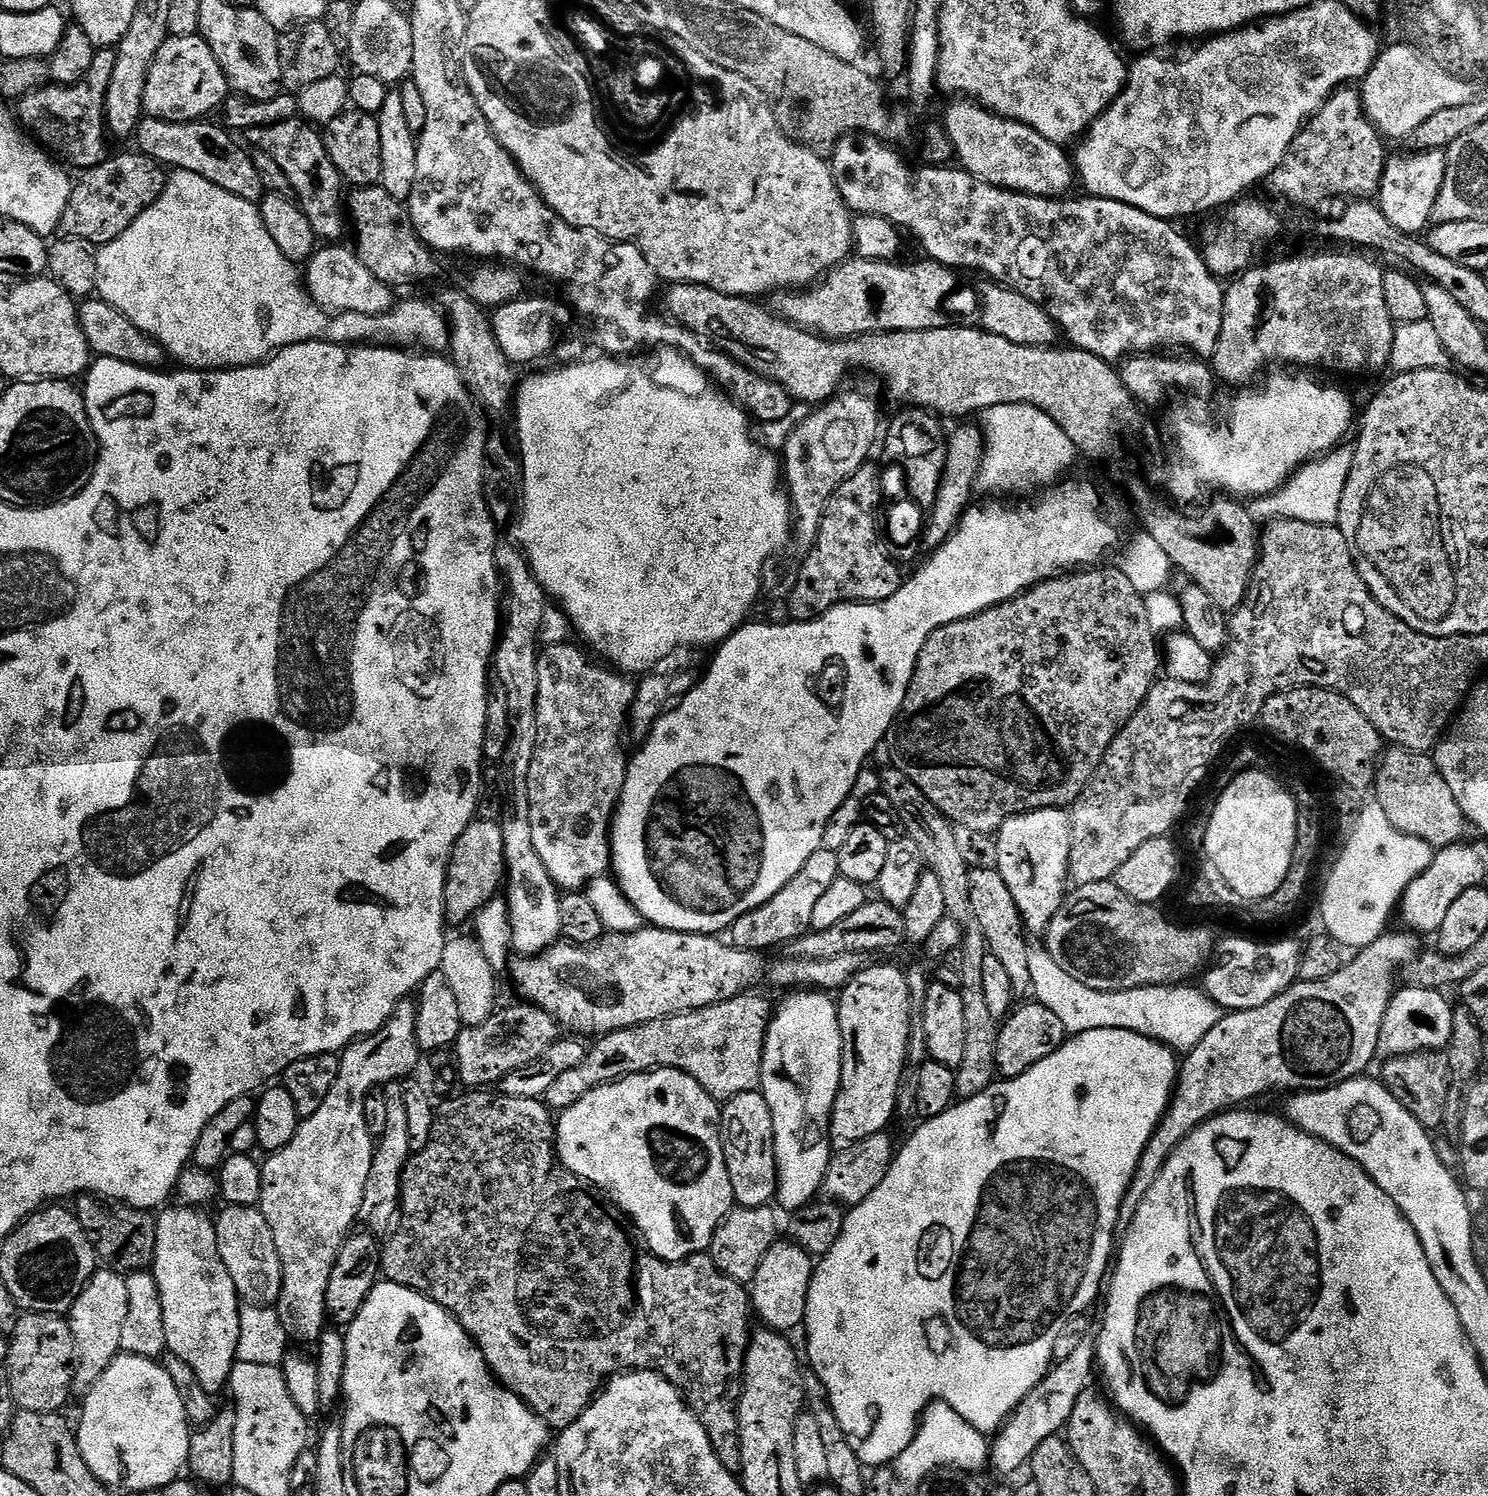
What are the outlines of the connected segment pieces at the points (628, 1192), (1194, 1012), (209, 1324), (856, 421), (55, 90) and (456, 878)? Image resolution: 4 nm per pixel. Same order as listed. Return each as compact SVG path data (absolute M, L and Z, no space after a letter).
M656 1068L652 1072L639 1072L623 1076L622 1079L614 1080L611 1084L603 1084L590 1090L590 1094L582 1094L582 1098L578 1098L578 1102L574 1102L574 1106L565 1108L559 1113L556 1120L556 1159L563 1168L570 1170L593 1188L606 1194L607 1199L624 1211L631 1227L638 1233L643 1247L651 1255L657 1256L660 1260L678 1262L687 1256L707 1253L711 1249L712 1239L718 1226L734 1207L734 1186L730 1186L730 1170L726 1170L726 1158L720 1137L721 1111L721 1105L710 1094L706 1094L706 1090L702 1090L702 1086L697 1080L690 1078L690 1074L677 1068Z
M1029 943L1028 950L1035 999L1042 1006L1054 1010L1054 1015L1062 1021L1065 1033L1075 1034L1103 1028L1130 1030L1134 1034L1156 1040L1159 1044L1167 1044L1177 1053L1187 1054L1220 1021L1222 1009L1199 987L1154 986L1121 992L1090 990L1090 986L1082 986L1082 982L1074 982L1074 978L1070 978L1070 974L1066 974L1066 970L1062 970L1054 958L1050 958L1043 943Z
M196 1206L175 1207L165 1207L156 1216L156 1245L150 1265L151 1274L158 1286L158 1294L162 1298L162 1322L166 1326L167 1351L182 1358L182 1362L186 1362L186 1366L194 1370L202 1390L219 1394L223 1388L225 1391L229 1387L232 1366L237 1363L242 1301L236 1292L234 1278L230 1278L230 1270L226 1270L226 1262L222 1262L218 1254L218 1234L213 1217L208 1217L204 1213L207 1211Z
M844 390L809 411L808 417L790 434L782 449L782 476L792 502L795 547L811 548L834 490L838 490L850 474L869 463L871 456L868 455L879 432L881 435L882 424L880 428L880 408L875 398L864 392Z
M116 48L99 49L90 70L77 84L49 83L47 88L31 92L19 101L18 123L21 129L65 165L73 164L79 170L87 170L98 166L110 155L110 133L104 121L104 103L106 90L110 90L110 77L114 75L116 53Z
M473 818L466 826L466 830L462 830L462 838L454 842L454 850L448 860L448 873L444 887L445 921L449 925L464 924L467 920L469 923L491 900L497 899L505 880L500 821Z

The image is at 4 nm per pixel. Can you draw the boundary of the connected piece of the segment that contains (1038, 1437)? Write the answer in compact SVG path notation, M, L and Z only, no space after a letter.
M1089 1334L1082 1338L1082 1342L1078 1342L1068 1357L1053 1363L1042 1382L1038 1382L1038 1386L1034 1386L1034 1390L1022 1398L1020 1405L995 1433L990 1444L991 1467L996 1467L1000 1472L1016 1472L1023 1464L1025 1467L1031 1461L1034 1450L1038 1450L1046 1438L1060 1436L1068 1427L1074 1406L1078 1406L1078 1398L1089 1391L1091 1384L1088 1383L1096 1367L1096 1336Z

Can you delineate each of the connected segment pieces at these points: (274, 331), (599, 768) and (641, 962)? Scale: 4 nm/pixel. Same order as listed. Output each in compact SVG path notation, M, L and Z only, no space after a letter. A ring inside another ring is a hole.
M179 170L173 171L171 175L167 177L162 194L158 198L158 202L154 202L154 206L150 206L142 215L136 219L133 224L126 229L124 233L118 238L114 238L114 242L103 245L98 251L98 282L96 283L96 291L99 299L105 300L108 304L113 304L122 314L126 314L126 318L130 318L130 322L134 322L134 326L138 326L142 329L146 335L152 336L154 339L163 346L165 353L169 357L172 356L176 360L181 360L181 365L187 366L192 370L219 370L221 368L245 368L251 364L262 364L265 360L276 355L276 353L283 350L283 348L289 348L295 344L305 344L306 342L314 342L315 340L323 340L326 344L342 344L345 346L395 346L401 350L412 350L417 346L415 344L421 344L421 349L427 350L432 354L444 354L449 351L452 343L452 329L448 323L447 315L443 308L437 306L435 303L432 304L428 300L404 300L397 303L389 312L383 312L377 316L371 316L370 314L358 314L357 312L346 312L343 314L333 314L329 309L320 307L317 304L316 299L308 293L305 281L302 279L302 272L297 265L290 262L290 258L286 258L286 254L282 254L282 250L278 250L278 242L274 242L274 238L270 238L270 230L266 230L266 222L262 220L262 214L260 213L259 207L253 201L247 200L246 198L238 198L234 194L230 194L230 190L222 190L222 186L214 186L214 182L206 182L206 178L202 178L202 174L190 174L189 172L181 172Z
M569 642L544 648L537 658L537 745L534 746L529 778L534 849L560 890L587 889L589 882L609 871L612 818L626 786L630 759L629 753L624 753L624 732L626 736L637 689L625 673L597 662L583 647L575 648L574 644Z
M642 926L637 932L605 934L597 944L557 942L536 956L513 959L510 964L512 984L527 1003L546 1010L561 1029L581 1037L633 1028L677 1012L690 1012L735 996L751 993L764 980L764 959L758 952L747 952L724 944L712 934L671 932L665 928Z

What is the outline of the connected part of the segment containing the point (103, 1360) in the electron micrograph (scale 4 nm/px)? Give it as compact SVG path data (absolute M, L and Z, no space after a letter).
M107 1266L97 1267L88 1284L78 1294L74 1306L66 1313L66 1319L76 1347L76 1367L72 1377L72 1390L87 1394L102 1378L102 1374L121 1355L122 1322L126 1322L126 1310L130 1304L126 1279L121 1273Z

